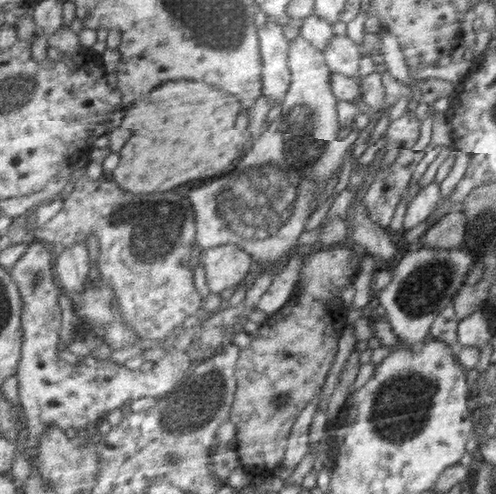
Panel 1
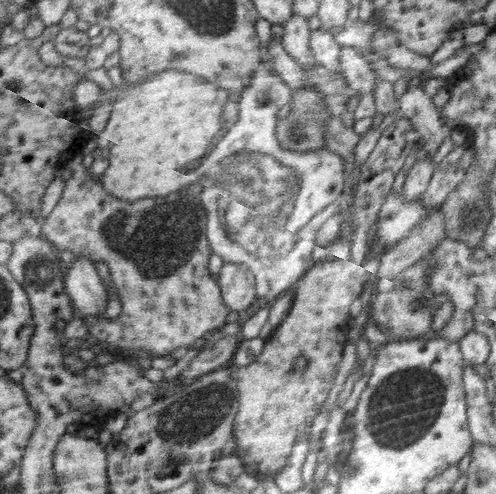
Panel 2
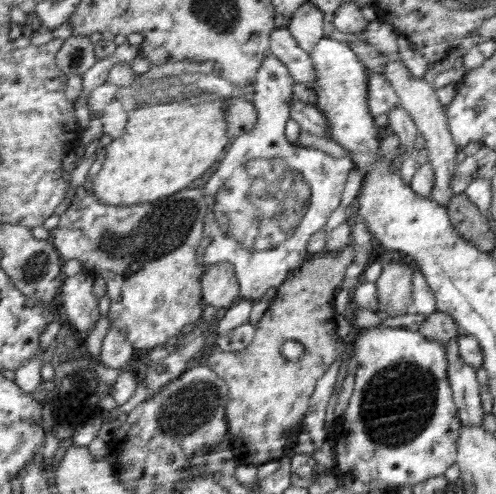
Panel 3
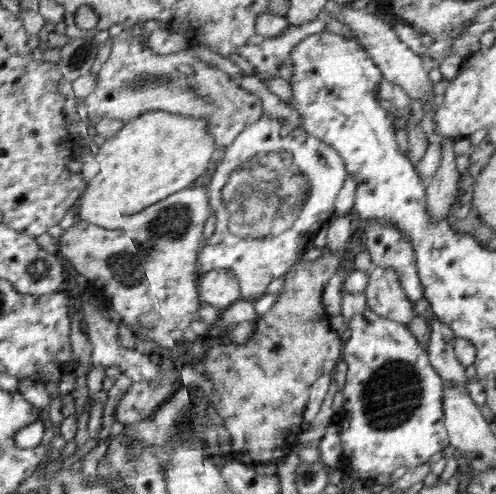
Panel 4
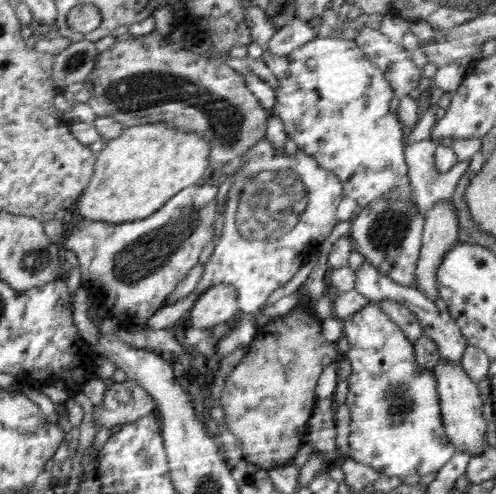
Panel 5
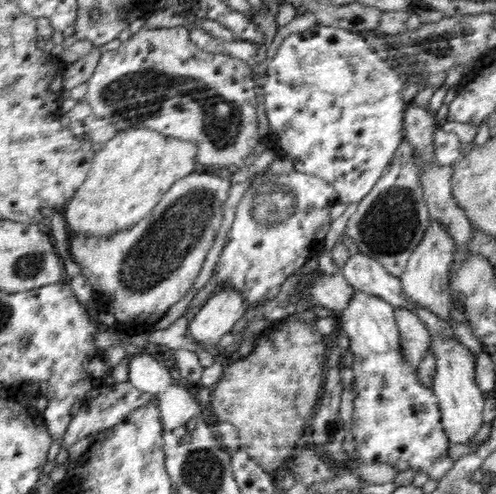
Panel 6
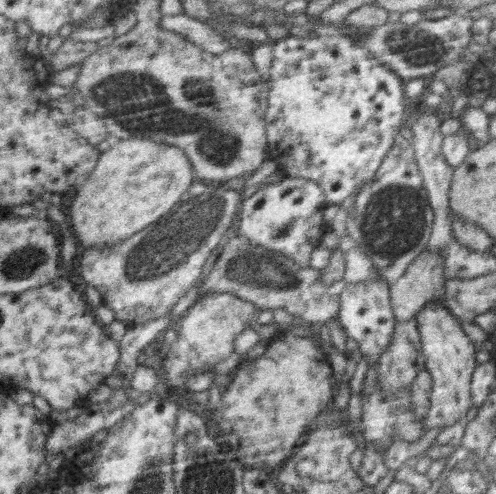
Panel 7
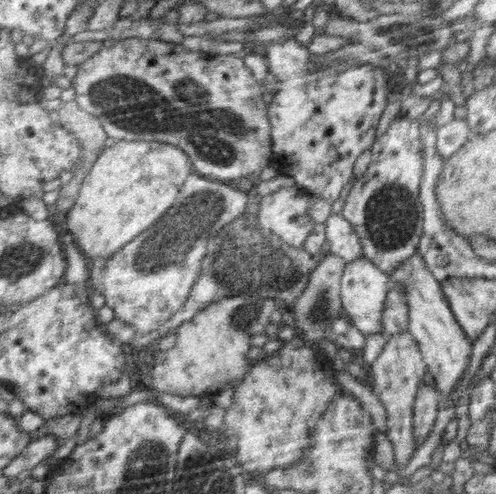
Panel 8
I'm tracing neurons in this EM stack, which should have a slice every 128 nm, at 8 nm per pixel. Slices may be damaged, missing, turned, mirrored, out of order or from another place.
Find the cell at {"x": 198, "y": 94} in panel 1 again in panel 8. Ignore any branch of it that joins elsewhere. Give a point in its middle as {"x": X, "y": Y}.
{"x": 133, "y": 182}

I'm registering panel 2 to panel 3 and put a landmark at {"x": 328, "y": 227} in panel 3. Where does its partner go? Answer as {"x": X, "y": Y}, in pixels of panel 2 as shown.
{"x": 323, "y": 225}

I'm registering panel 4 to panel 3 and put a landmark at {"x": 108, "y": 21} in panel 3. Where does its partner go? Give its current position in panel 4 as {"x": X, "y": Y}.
{"x": 110, "y": 16}

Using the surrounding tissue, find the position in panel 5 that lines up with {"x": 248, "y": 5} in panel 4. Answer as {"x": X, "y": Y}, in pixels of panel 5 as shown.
{"x": 251, "y": 15}

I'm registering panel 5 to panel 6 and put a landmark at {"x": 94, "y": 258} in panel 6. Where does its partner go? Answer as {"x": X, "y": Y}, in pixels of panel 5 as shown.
{"x": 96, "y": 254}

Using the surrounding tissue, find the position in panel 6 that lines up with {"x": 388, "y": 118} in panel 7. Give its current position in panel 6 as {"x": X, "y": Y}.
{"x": 387, "y": 114}

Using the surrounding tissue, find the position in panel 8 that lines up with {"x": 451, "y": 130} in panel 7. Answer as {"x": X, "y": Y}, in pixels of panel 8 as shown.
{"x": 446, "y": 123}

